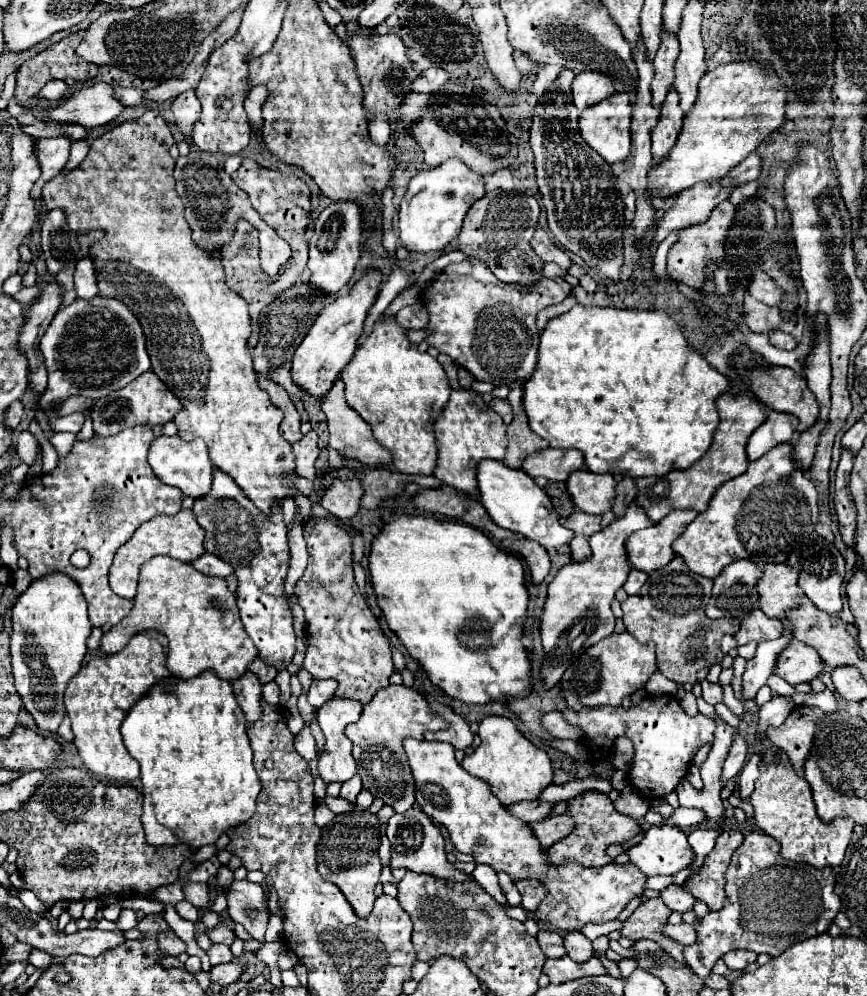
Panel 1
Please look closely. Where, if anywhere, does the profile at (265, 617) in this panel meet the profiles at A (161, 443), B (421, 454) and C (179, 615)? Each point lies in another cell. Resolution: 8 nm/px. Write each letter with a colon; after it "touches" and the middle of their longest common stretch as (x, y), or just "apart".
A: touches (210, 488)
B: apart
C: touches (244, 626)

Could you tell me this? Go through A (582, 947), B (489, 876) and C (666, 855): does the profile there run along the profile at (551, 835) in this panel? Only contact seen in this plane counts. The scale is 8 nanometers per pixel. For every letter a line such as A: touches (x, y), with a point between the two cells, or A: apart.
A: apart
B: apart
C: apart

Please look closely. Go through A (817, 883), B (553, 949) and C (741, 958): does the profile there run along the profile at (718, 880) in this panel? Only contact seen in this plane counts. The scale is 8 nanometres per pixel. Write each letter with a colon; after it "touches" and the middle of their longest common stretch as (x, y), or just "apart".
A: touches (725, 877)
B: apart
C: apart

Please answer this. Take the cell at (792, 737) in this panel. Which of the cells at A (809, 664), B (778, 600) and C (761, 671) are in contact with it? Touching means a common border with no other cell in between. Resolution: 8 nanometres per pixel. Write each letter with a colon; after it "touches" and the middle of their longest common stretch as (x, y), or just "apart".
A: apart
B: apart
C: apart

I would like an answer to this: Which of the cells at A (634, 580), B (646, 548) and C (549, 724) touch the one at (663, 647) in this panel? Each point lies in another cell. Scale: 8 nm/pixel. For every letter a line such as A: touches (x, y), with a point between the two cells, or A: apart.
A: touches (641, 587)
B: touches (662, 566)
C: apart

